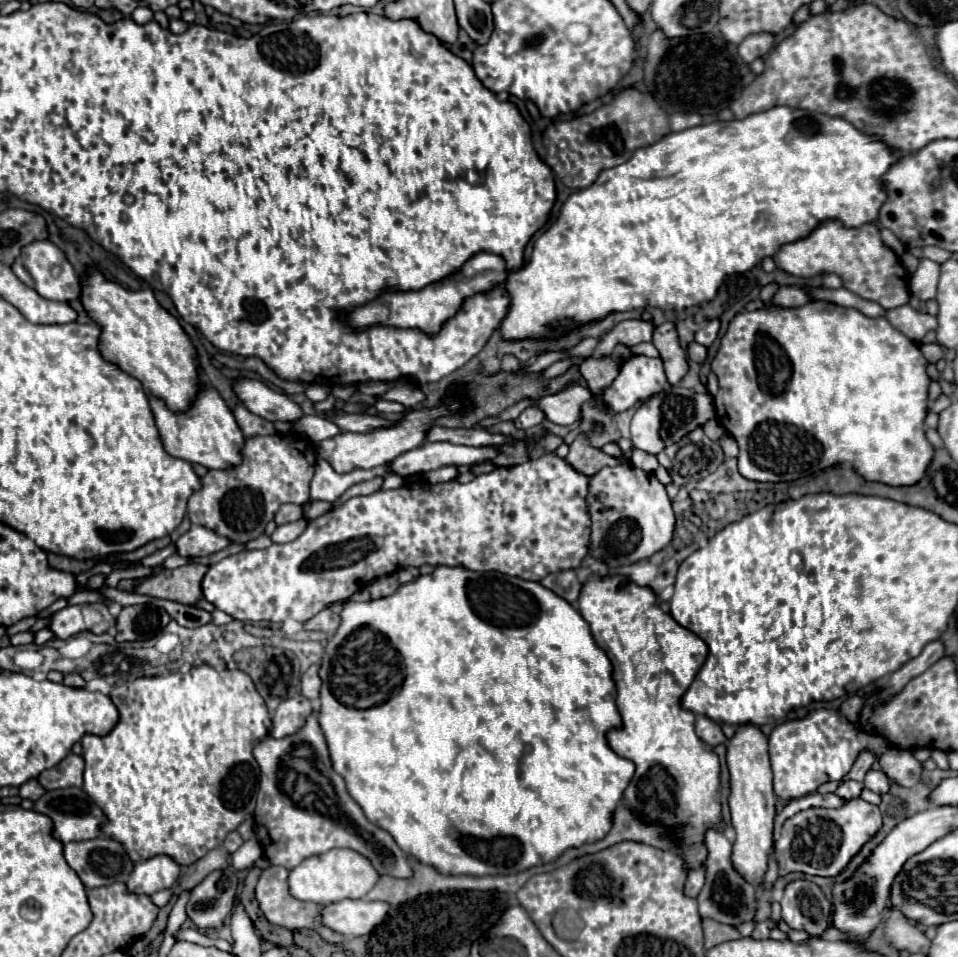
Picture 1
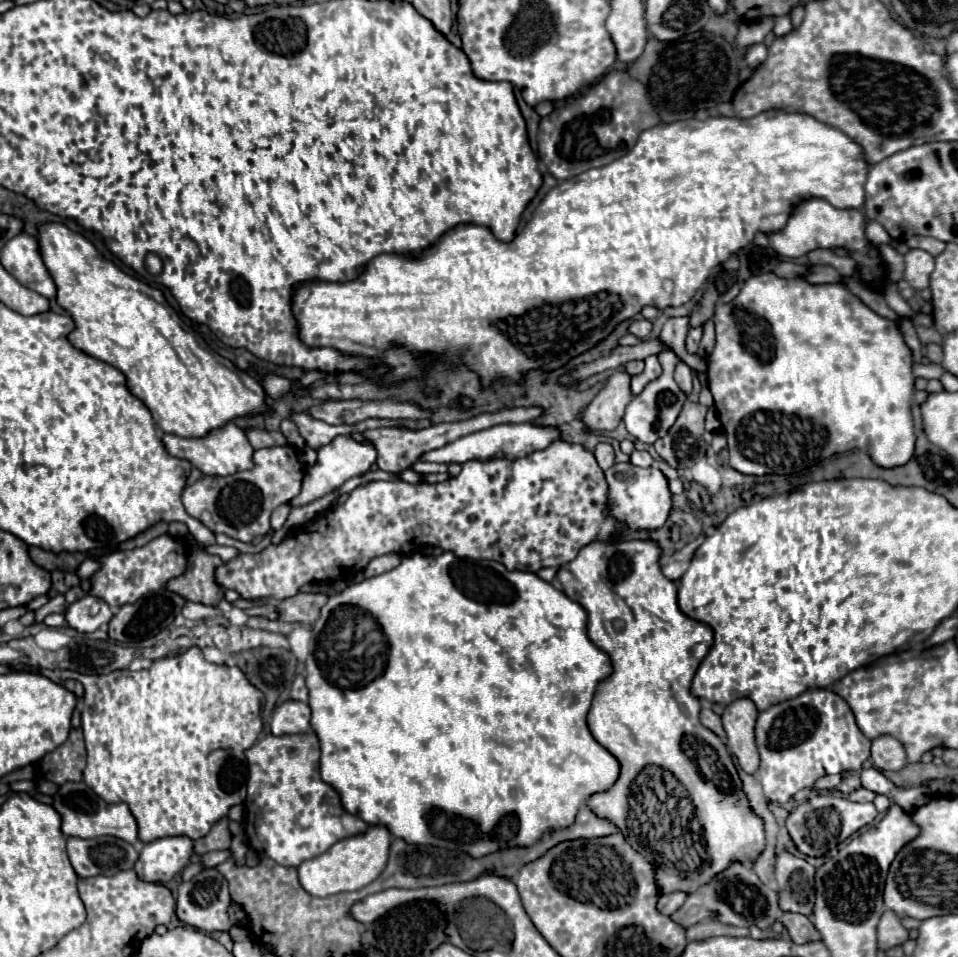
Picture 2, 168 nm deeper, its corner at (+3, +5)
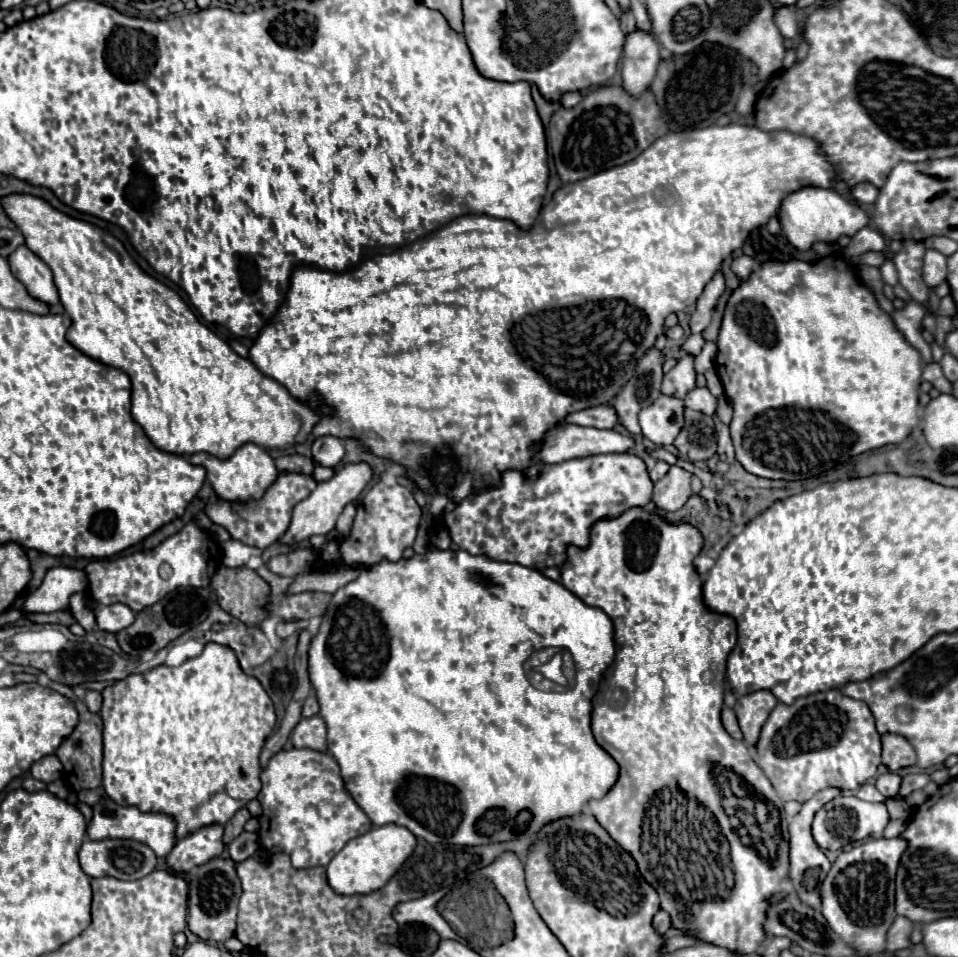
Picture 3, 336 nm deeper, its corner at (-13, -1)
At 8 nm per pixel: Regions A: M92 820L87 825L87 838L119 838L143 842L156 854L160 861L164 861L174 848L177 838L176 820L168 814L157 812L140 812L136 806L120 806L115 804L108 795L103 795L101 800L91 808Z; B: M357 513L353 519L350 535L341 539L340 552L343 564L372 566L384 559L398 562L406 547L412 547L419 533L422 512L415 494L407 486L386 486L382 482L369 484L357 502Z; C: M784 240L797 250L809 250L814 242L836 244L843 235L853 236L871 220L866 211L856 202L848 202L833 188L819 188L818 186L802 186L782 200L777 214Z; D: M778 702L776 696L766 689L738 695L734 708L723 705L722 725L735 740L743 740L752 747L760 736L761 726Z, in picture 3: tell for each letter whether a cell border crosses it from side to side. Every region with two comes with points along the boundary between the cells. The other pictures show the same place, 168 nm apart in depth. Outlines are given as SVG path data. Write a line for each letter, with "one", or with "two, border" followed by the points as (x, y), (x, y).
A: one
B: one
C: one
D: two, border (733, 708), (738, 724), (743, 739)

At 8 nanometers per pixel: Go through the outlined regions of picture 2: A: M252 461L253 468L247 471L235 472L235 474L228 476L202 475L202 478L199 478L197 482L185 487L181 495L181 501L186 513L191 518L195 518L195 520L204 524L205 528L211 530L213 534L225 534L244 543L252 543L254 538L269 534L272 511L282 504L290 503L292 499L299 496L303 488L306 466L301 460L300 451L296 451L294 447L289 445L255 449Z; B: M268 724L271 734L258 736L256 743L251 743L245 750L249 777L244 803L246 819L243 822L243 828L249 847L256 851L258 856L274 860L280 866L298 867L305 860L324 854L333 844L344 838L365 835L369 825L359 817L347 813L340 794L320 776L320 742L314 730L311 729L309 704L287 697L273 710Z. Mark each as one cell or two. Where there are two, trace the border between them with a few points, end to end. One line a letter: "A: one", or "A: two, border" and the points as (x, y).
A: one
B: two, border (311, 729), (299, 733), (271, 734)

